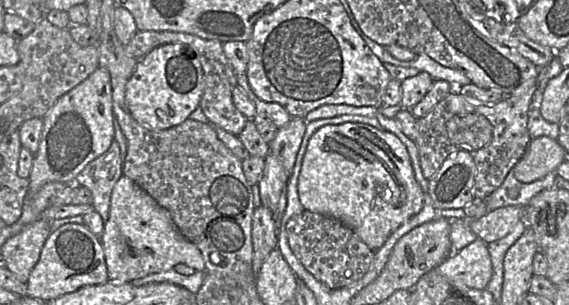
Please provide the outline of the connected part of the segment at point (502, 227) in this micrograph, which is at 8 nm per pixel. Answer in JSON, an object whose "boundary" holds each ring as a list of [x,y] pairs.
{"boundary":[[[521,206],[502,207],[469,224],[477,238],[490,244],[508,235],[519,221],[524,220],[525,210],[526,207]]]}

